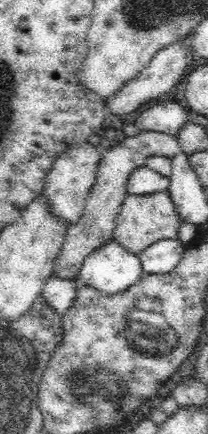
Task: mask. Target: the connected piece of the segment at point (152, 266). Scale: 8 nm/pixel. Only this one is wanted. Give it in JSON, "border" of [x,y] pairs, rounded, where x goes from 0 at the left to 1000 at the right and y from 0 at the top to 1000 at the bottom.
{"border":[[[798,548],[740,558],[659,588],[673,594],[692,631],[817,627],[870,601],[904,565],[851,548]]]}

